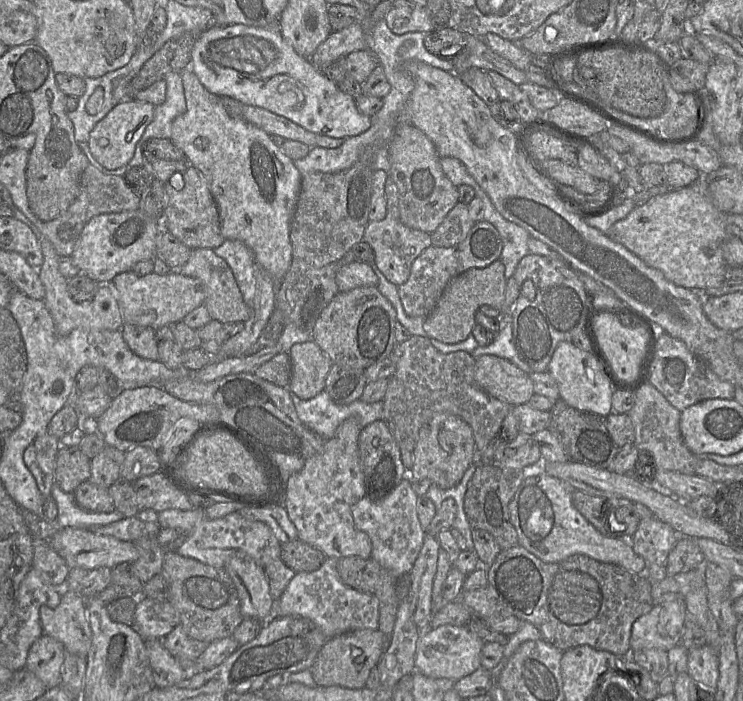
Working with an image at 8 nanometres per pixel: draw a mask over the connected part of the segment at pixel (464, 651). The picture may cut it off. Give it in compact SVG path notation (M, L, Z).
M442 625L422 630L416 655L415 670L431 678L447 678L457 681L476 671L481 661L485 642L465 626Z

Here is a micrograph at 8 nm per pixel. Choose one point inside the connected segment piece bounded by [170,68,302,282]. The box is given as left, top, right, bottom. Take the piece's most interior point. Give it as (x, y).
(255, 186)

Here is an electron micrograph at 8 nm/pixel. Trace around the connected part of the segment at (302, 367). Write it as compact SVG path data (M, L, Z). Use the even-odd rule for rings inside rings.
M313 341L295 344L288 352L292 371L290 393L301 400L310 400L325 389L331 361Z

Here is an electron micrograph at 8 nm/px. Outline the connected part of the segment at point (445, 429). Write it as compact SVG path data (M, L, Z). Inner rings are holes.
M442 413L435 415L419 431L413 454L413 466L408 471L411 482L429 479L442 489L456 486L466 470L477 463L475 439L471 427L460 417Z

